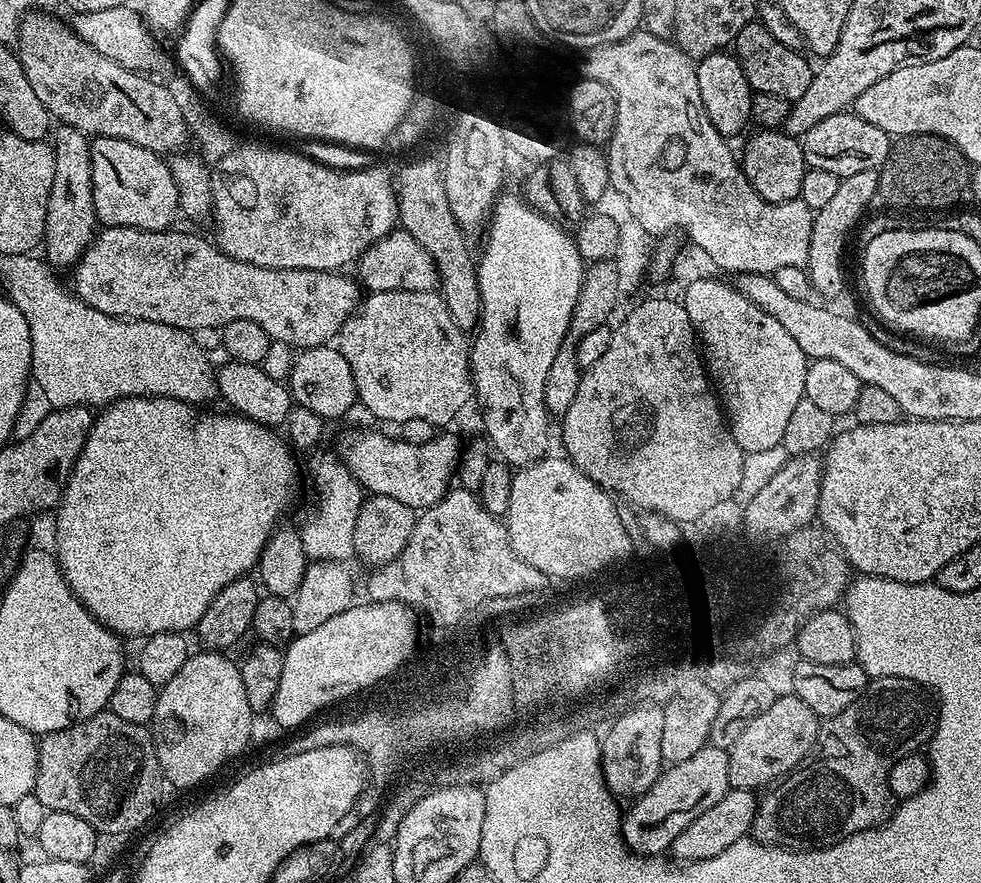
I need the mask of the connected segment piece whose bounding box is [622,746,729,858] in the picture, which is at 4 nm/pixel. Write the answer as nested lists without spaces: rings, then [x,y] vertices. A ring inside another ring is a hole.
[[[707,746],[685,761],[668,764],[654,786],[635,797],[631,801],[632,809],[623,813],[624,844],[637,855],[649,858],[667,853],[674,838],[678,838],[694,818],[706,814],[706,810],[715,806],[728,790],[728,754],[725,749]]]

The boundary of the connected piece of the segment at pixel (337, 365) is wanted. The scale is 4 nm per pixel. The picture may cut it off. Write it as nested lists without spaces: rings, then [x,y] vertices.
[[[323,344],[297,351],[295,356],[296,361],[288,372],[286,387],[299,407],[318,414],[325,422],[332,422],[339,416],[347,417],[348,411],[357,407],[354,373],[350,371],[350,362],[346,362],[339,347]]]

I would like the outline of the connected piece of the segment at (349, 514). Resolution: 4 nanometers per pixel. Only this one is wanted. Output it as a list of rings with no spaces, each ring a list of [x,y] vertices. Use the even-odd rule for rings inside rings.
[[[335,455],[320,460],[312,468],[312,480],[316,483],[316,508],[304,516],[304,525],[298,531],[302,538],[304,553],[309,561],[331,560],[347,565],[348,560],[355,561],[354,524],[357,521],[359,508],[366,493],[360,483],[350,474],[350,470]]]

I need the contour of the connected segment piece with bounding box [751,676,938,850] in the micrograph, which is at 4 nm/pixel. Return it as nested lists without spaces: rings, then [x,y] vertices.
[[[877,676],[860,699],[842,714],[827,717],[818,730],[814,746],[802,758],[800,765],[763,789],[758,800],[751,835],[777,848],[828,848],[867,828],[878,828],[891,818],[894,797],[888,785],[890,766],[906,754],[919,752],[936,733],[938,704],[929,689],[906,678]]]

